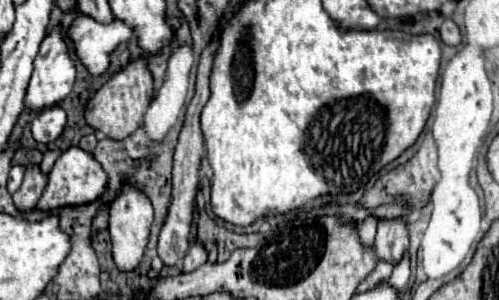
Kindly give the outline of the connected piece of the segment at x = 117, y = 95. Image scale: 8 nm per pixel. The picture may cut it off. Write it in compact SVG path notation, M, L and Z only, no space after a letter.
M144 57L132 59L126 67L118 69L88 101L86 105L86 123L94 129L102 129L112 139L124 139L130 133L134 133L144 119L146 107L152 99L154 85L152 85L152 73L148 67L148 61Z

